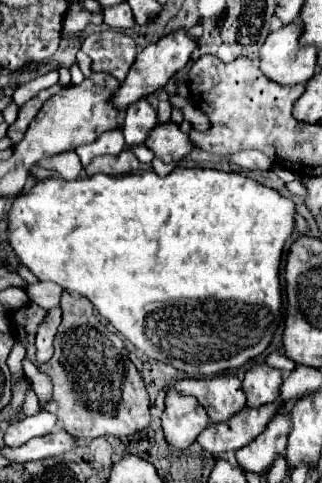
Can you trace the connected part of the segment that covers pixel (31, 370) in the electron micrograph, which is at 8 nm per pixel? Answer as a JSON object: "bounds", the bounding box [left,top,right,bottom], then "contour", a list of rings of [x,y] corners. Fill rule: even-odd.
{"bounds":[22,357,52,401],"contour":[[[27,357],[22,361],[24,374],[29,377],[33,383],[34,391],[38,400],[49,401],[52,397],[52,384],[45,373],[41,373],[35,364],[33,364]]]}

